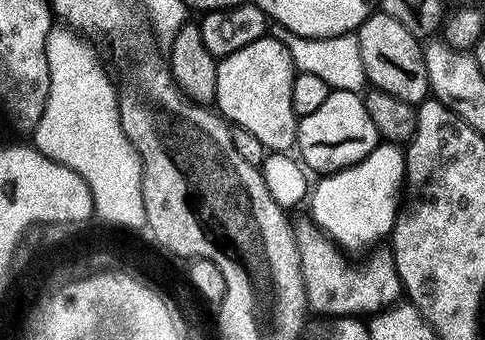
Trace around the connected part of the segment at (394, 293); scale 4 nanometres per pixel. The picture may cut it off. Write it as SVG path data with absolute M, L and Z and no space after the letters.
M296 221L294 228L303 283L307 289L307 304L314 313L316 310L319 314L331 314L330 316L374 316L390 310L404 297L403 281L399 278L395 255L390 249L376 249L376 254L364 266L354 266L343 255L346 253L340 249L335 239L327 237L314 222Z

